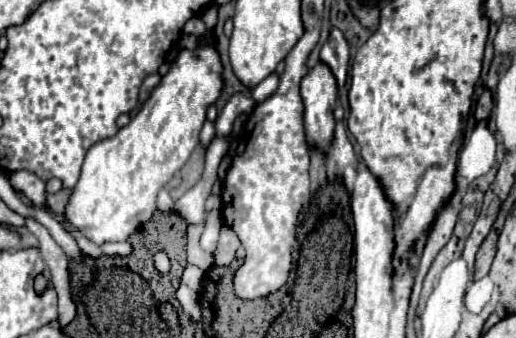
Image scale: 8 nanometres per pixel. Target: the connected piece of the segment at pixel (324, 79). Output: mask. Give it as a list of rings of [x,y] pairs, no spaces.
[[[319,61],[303,77],[301,97],[305,103],[307,143],[325,151],[335,129],[333,109],[337,103],[337,81],[323,61]]]

